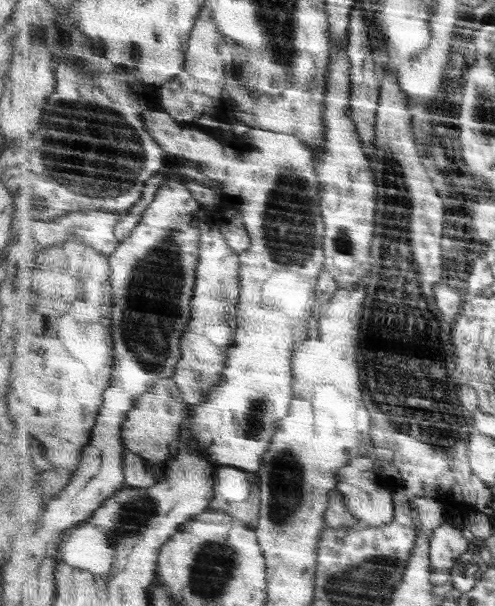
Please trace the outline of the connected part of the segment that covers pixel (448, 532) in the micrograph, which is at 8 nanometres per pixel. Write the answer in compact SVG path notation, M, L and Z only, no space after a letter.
M444 524L436 530L432 548L430 548L433 568L436 571L450 571L461 560L461 556L470 551L470 536L466 531L452 524Z

